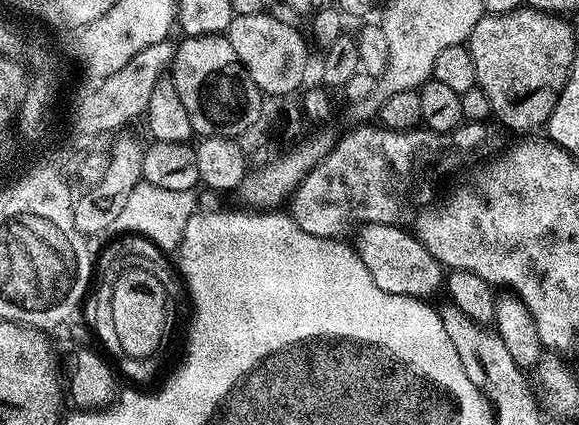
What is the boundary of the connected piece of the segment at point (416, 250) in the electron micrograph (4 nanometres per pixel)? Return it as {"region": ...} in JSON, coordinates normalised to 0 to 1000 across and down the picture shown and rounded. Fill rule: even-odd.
{"region":[[[677,522],[634,525],[622,536],[613,569],[617,600],[634,624],[641,661],[655,671],[675,696],[710,694],[715,699],[741,699],[753,675],[765,666],[765,631],[762,619],[722,567],[718,551],[698,544],[693,534],[677,534]]]}

